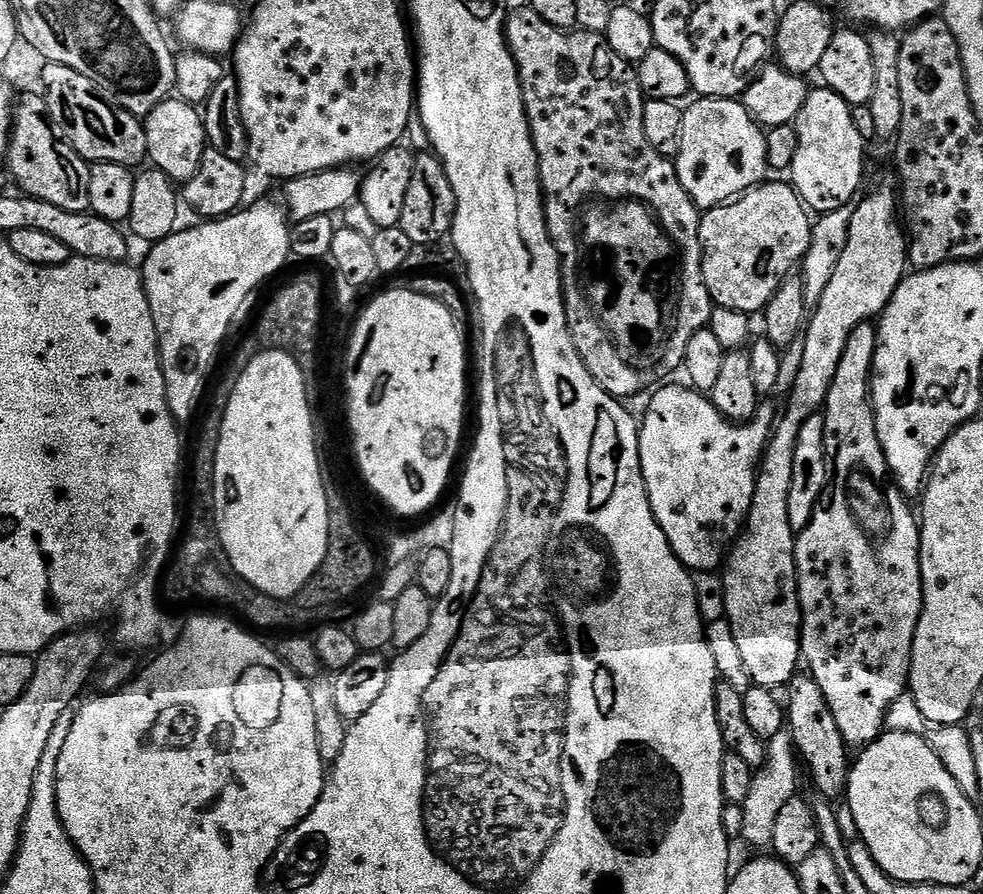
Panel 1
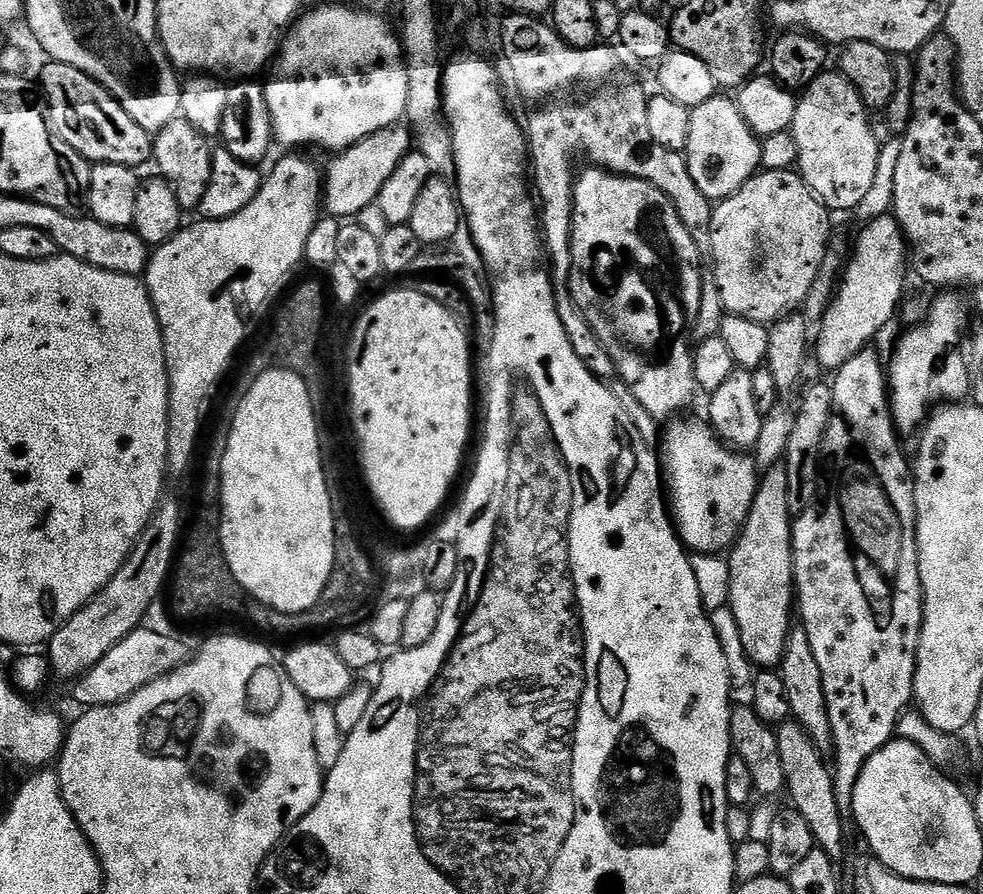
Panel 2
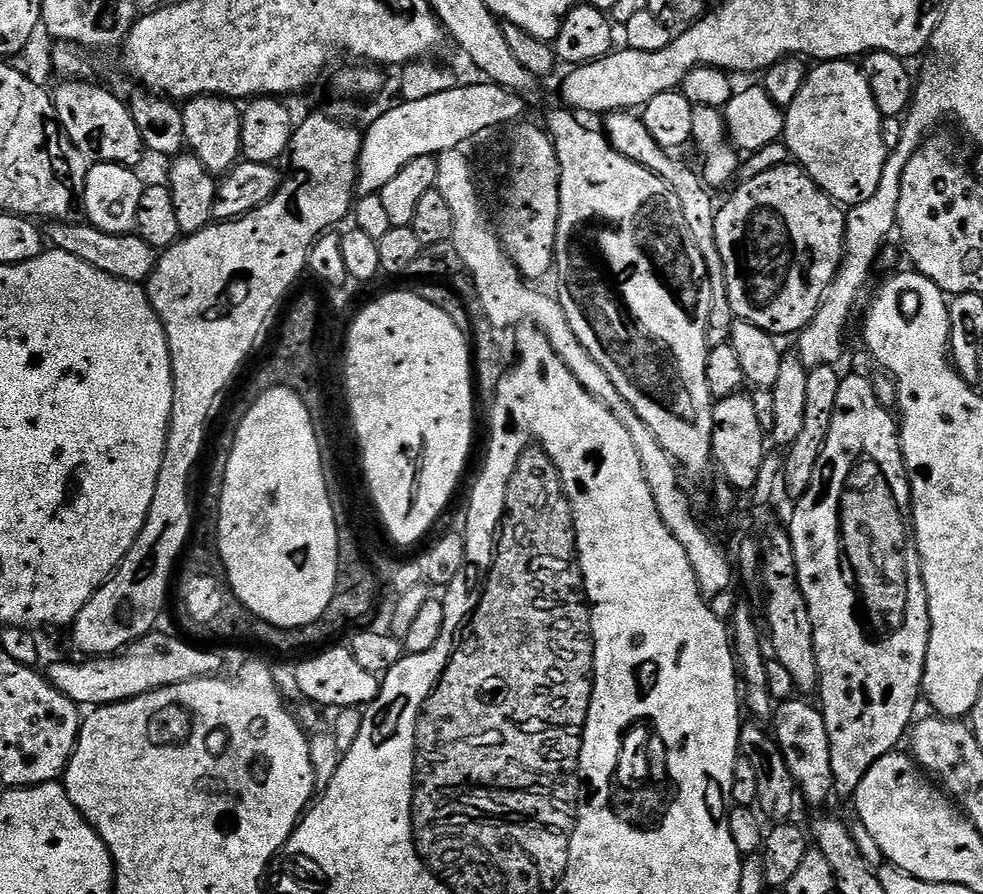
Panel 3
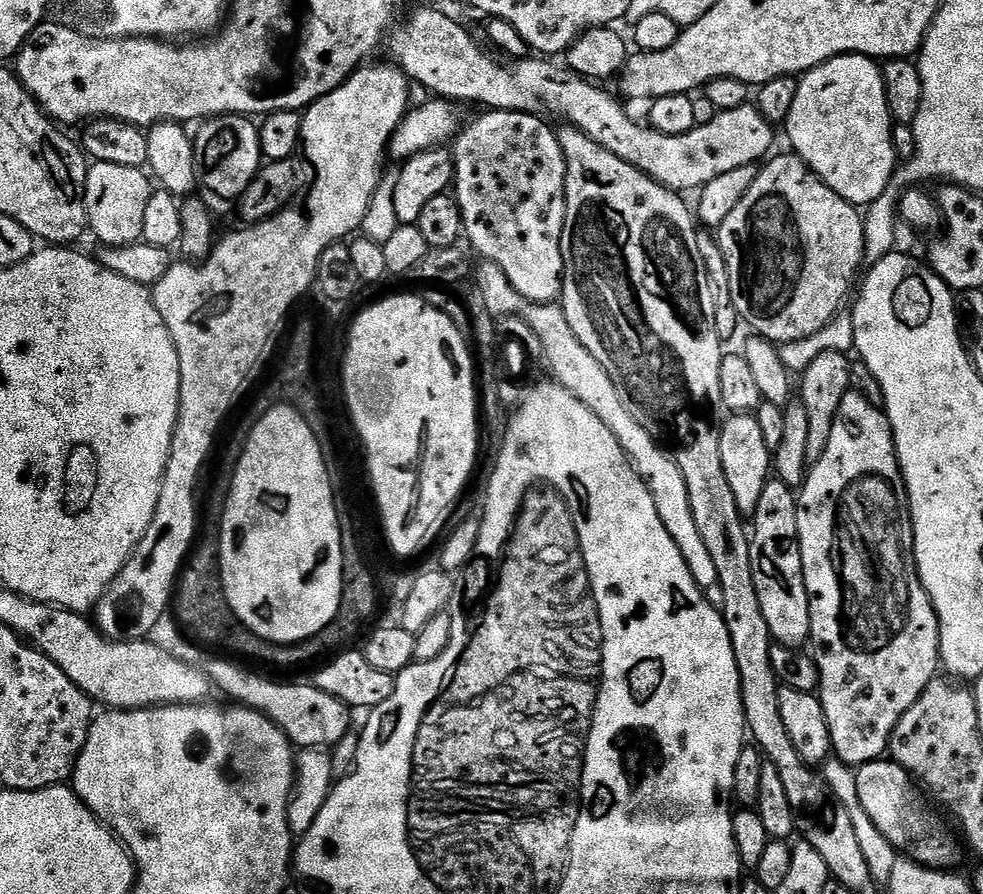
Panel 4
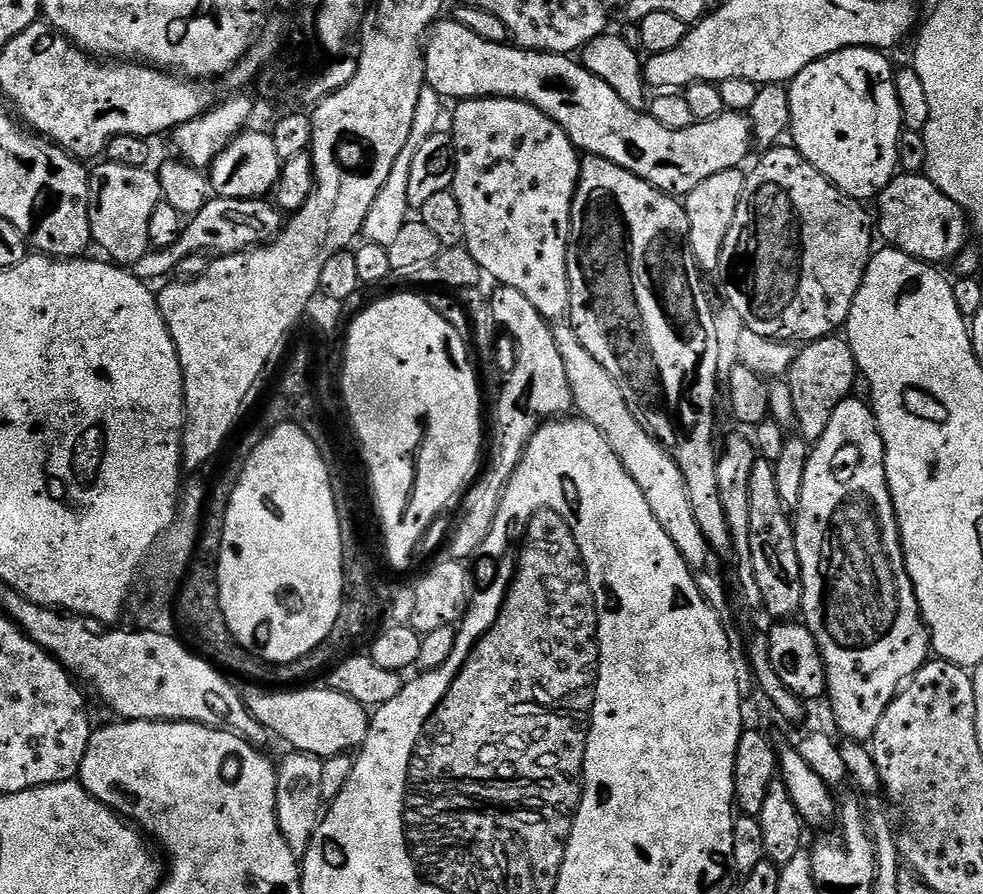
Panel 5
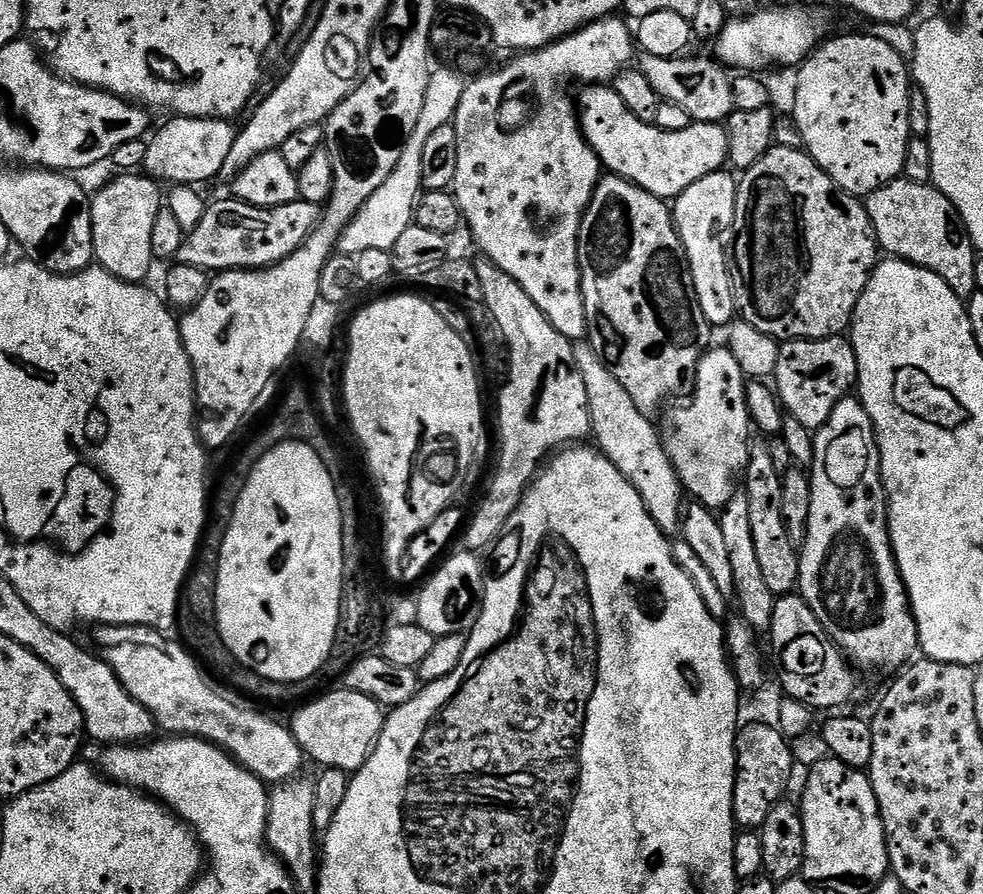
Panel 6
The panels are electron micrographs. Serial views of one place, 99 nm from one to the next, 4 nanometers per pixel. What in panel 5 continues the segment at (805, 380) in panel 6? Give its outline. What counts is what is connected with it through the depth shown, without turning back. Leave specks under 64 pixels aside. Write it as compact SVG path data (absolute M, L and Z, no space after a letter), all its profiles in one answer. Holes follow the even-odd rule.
M839 335L823 336L820 340L805 343L797 351L796 361L786 379L790 394L794 394L796 428L803 439L815 442L822 438L822 434L826 434L826 426L830 426L830 418L834 418L836 407L853 395L852 387L856 384L856 376L858 380L852 347L848 345L847 339Z

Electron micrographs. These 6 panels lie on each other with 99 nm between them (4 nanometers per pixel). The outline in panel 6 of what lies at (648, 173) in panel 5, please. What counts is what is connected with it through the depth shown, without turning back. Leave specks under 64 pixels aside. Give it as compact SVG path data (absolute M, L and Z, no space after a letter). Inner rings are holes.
M584 86L579 89L578 119L588 145L596 151L601 165L611 175L636 184L642 190L668 202L680 196L698 178L721 171L728 164L728 130L723 123L698 124L686 130L667 132L634 118L626 110L626 102L618 98L615 87Z

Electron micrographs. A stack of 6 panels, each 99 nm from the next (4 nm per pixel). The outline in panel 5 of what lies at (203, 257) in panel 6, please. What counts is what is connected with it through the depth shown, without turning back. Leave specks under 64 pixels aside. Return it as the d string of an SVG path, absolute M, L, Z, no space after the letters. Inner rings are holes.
M222 196L209 198L206 206L202 206L202 210L198 210L198 214L185 223L184 233L178 238L178 242L173 242L165 248L149 250L142 258L138 258L134 265L136 277L145 282L160 279L163 281L171 277L179 264L191 256L211 254L219 258L235 252L247 252L249 248L259 248L262 244L271 244L285 223L285 213L281 212L275 203L264 198L259 200L235 200Z

